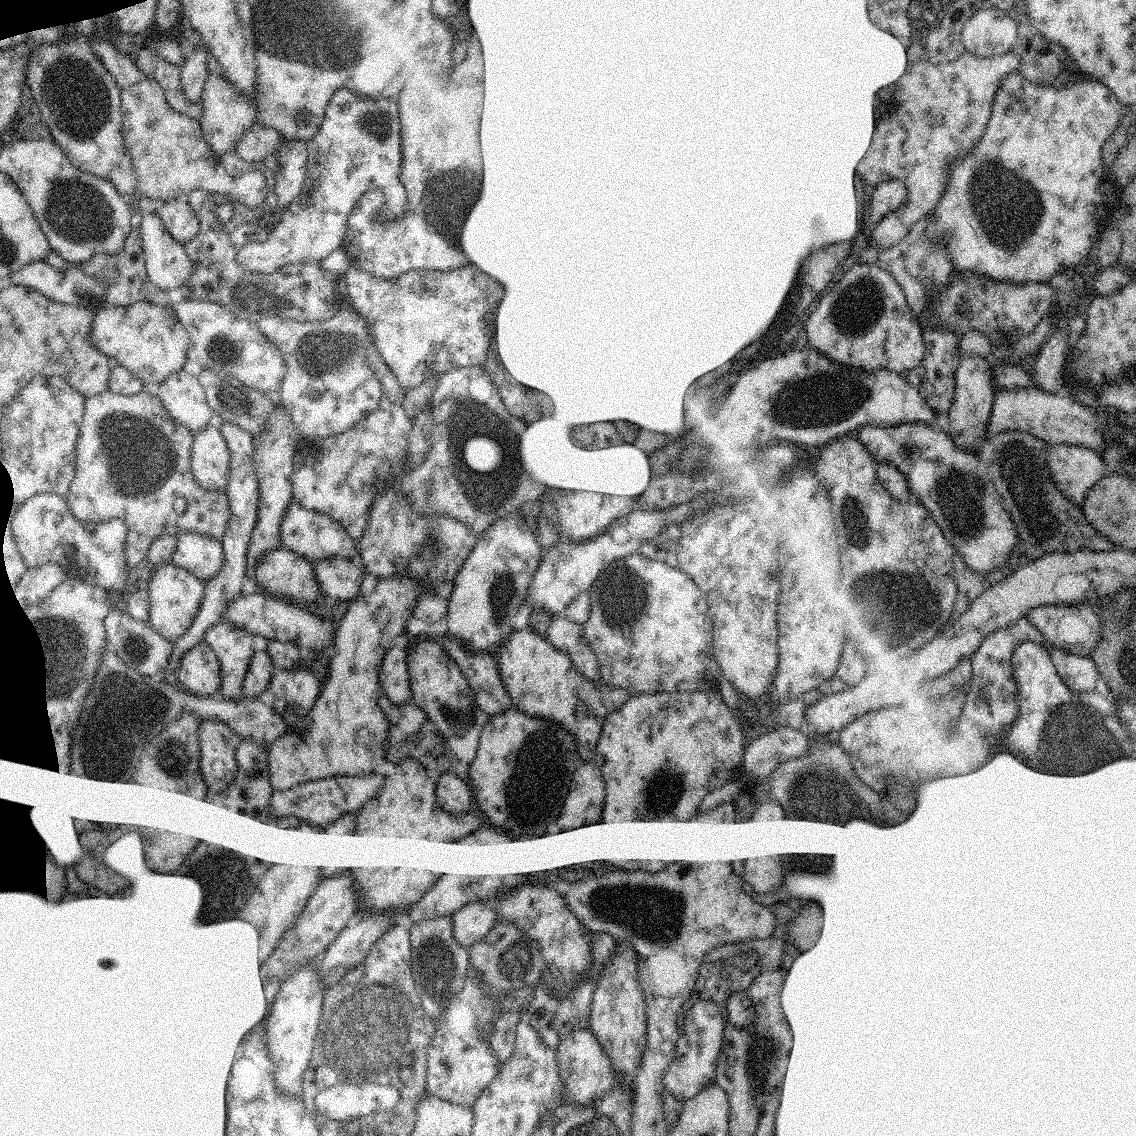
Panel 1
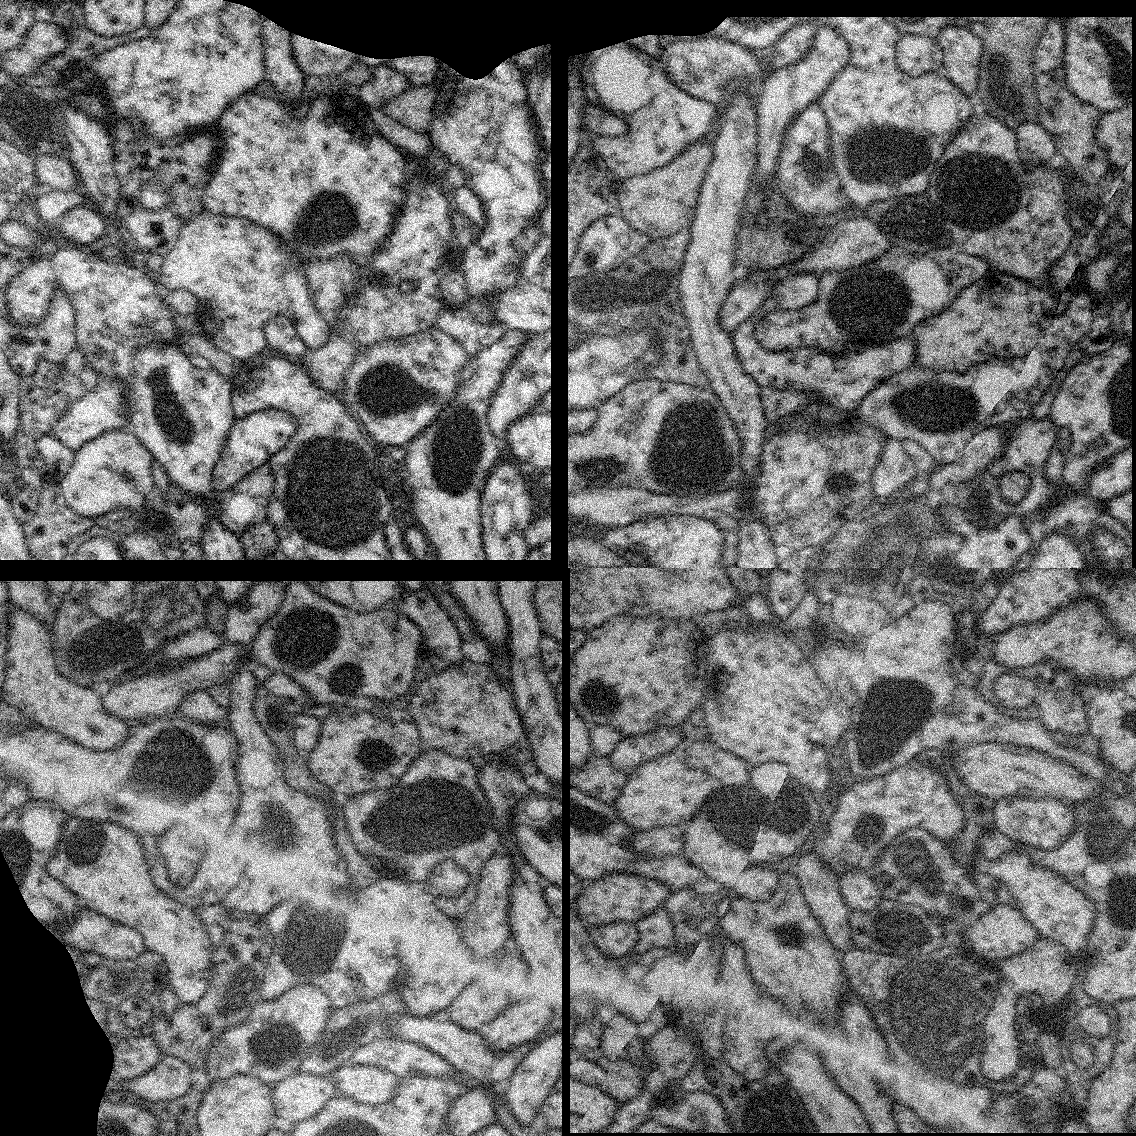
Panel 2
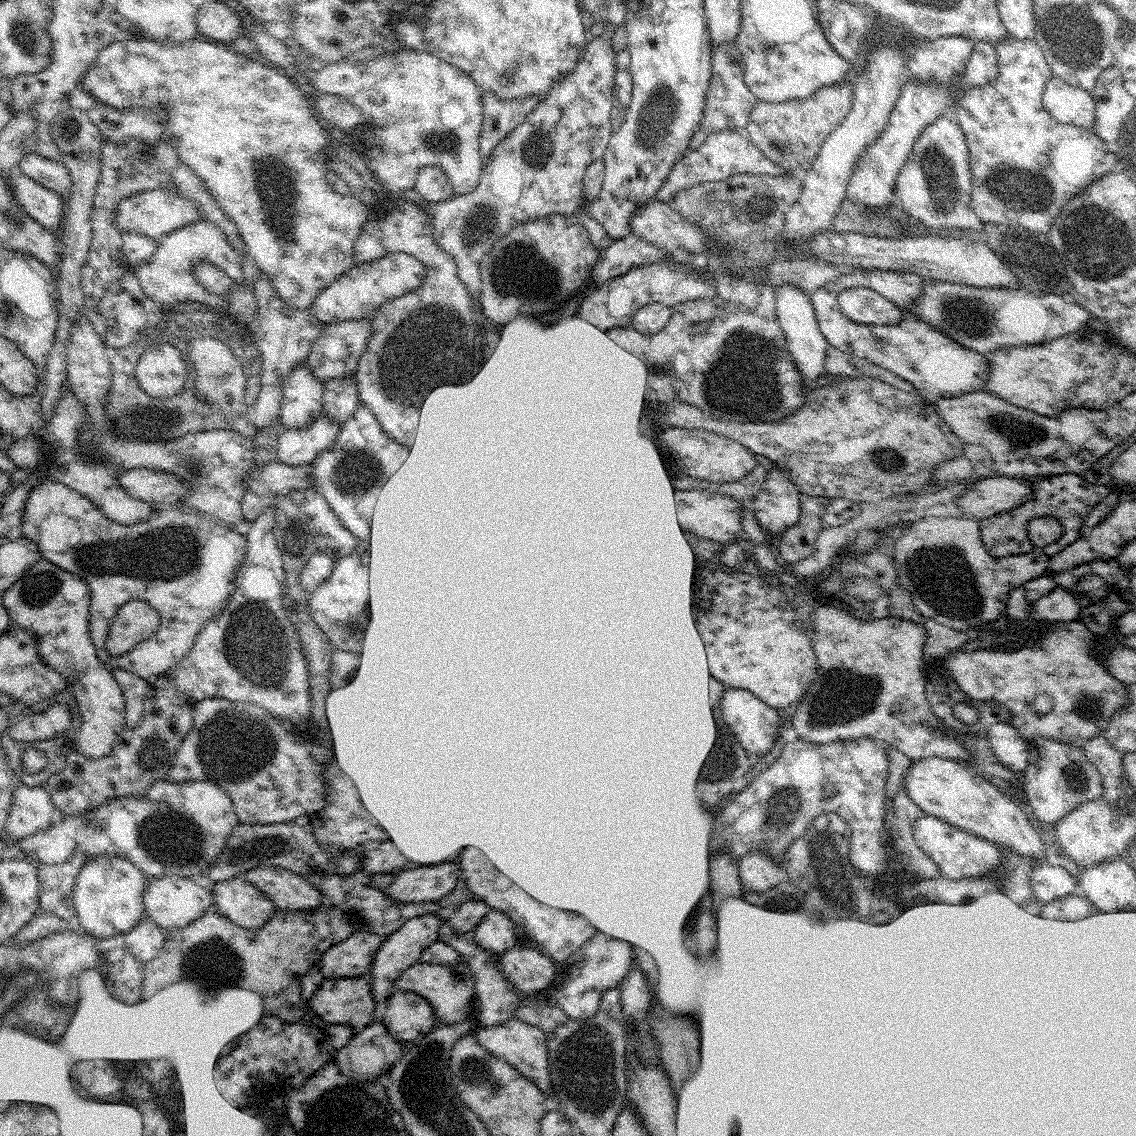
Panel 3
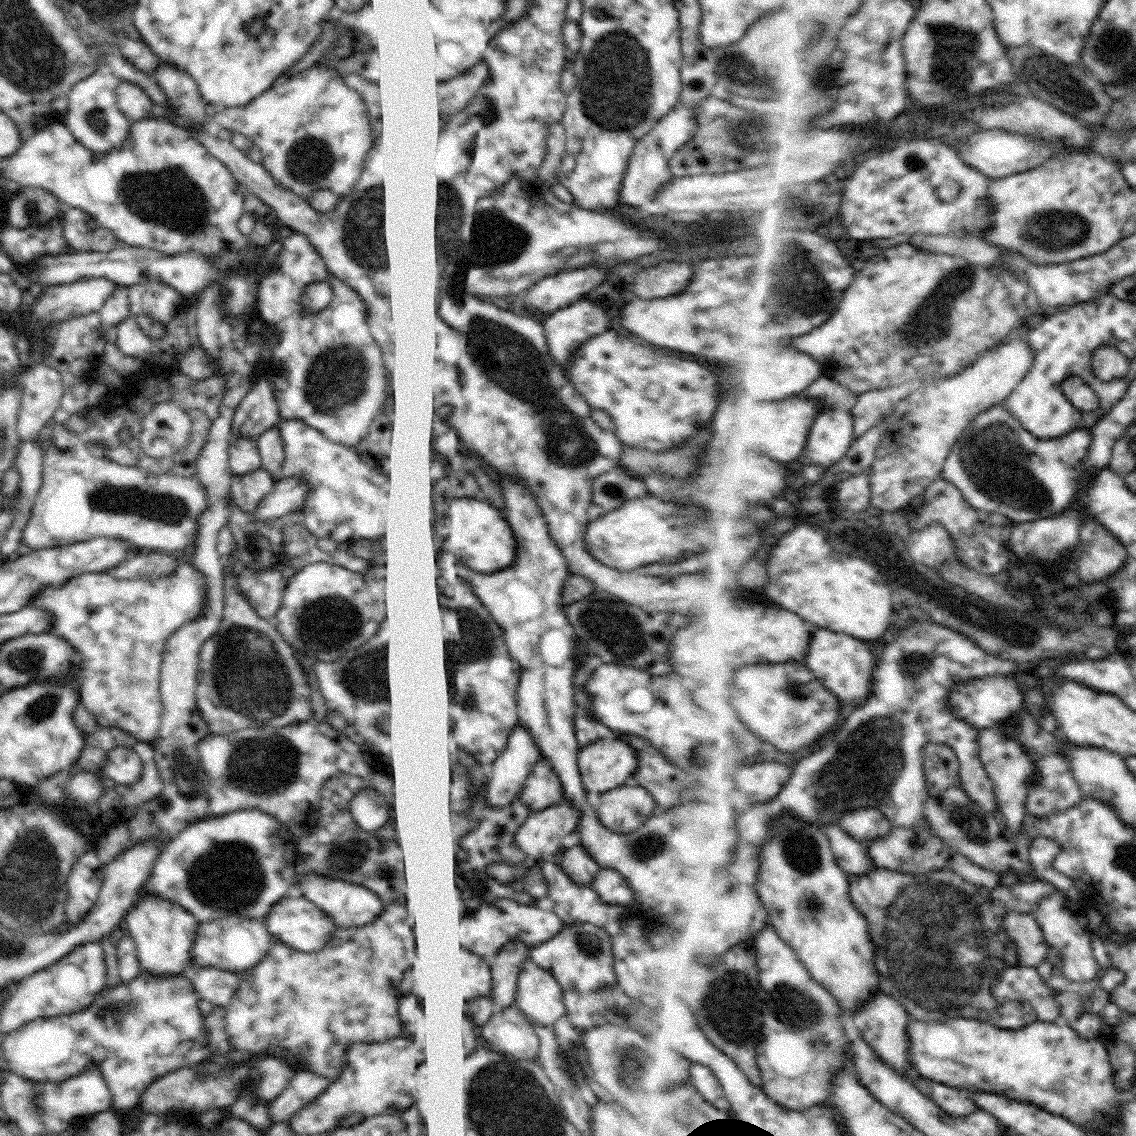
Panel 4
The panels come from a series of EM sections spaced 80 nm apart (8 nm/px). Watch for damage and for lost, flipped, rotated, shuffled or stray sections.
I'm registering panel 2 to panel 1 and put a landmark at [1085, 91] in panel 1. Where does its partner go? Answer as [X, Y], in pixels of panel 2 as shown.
[240, 117]

